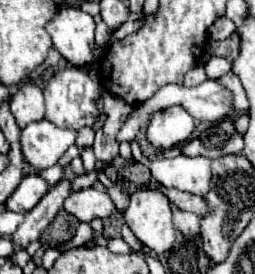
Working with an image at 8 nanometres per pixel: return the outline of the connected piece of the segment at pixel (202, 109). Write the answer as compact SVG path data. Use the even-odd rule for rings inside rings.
M207 79L204 83L196 85L196 87L184 87L184 85L164 85L162 89L158 89L158 93L150 99L146 99L142 105L136 105L132 115L124 121L120 133L118 133L118 143L122 141L132 141L140 129L148 127L148 123L152 121L152 117L162 111L162 109L168 109L170 105L182 105L194 119L198 121L220 121L224 117L228 117L232 113L232 101L234 101L234 95L230 89L226 89L222 83L214 79Z

